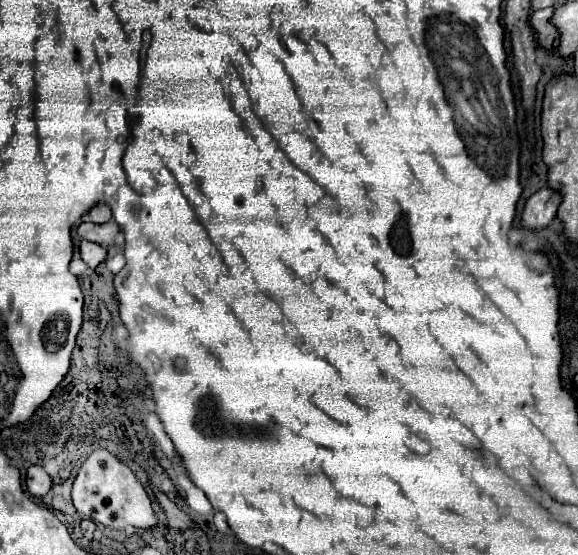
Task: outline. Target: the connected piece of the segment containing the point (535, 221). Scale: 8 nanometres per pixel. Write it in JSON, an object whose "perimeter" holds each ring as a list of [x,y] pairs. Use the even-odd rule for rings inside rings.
{"perimeter":[[[542,187],[538,193],[534,193],[526,201],[520,225],[530,231],[540,231],[540,229],[548,227],[556,215],[558,205],[560,205],[560,195],[552,193],[552,189],[548,189],[548,187]],[[552,195],[554,195],[554,211],[552,211]]]}

